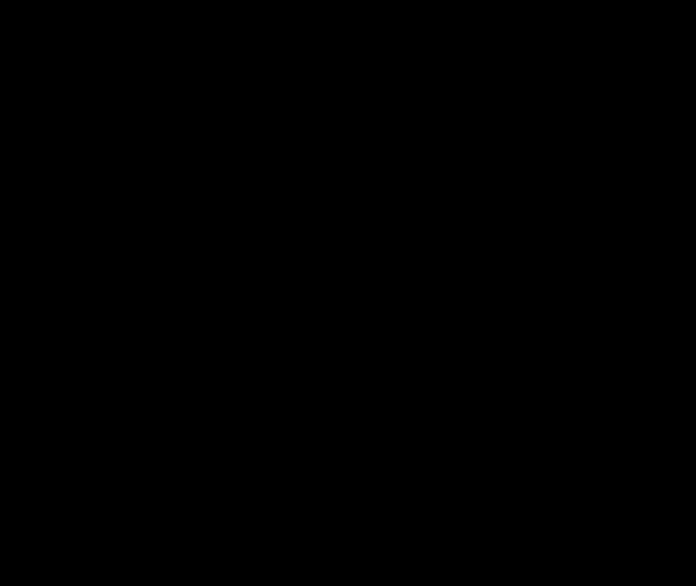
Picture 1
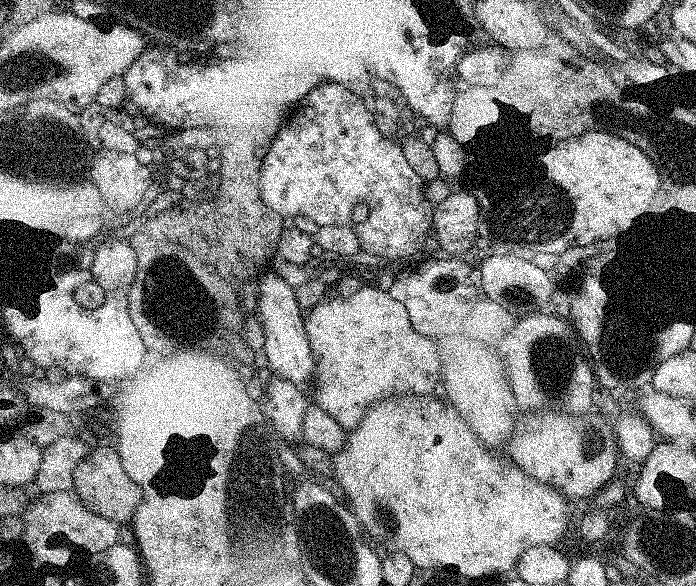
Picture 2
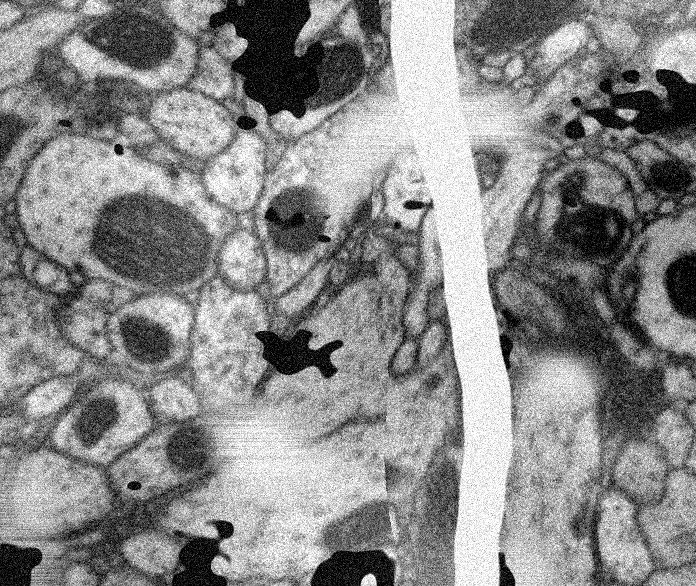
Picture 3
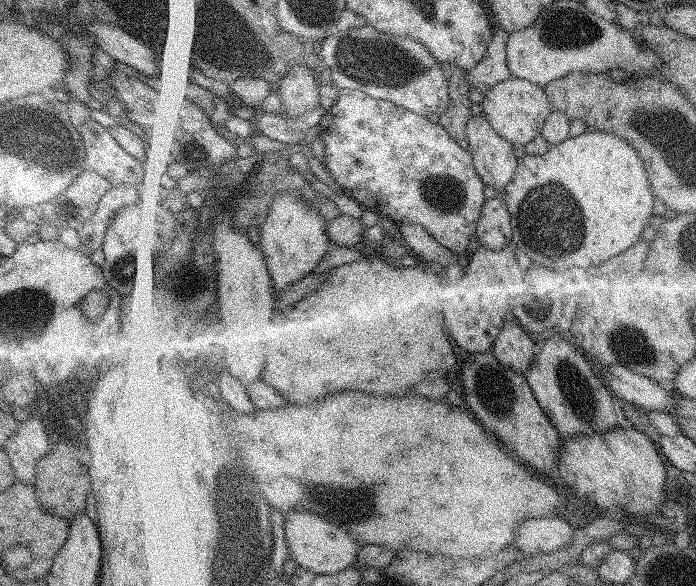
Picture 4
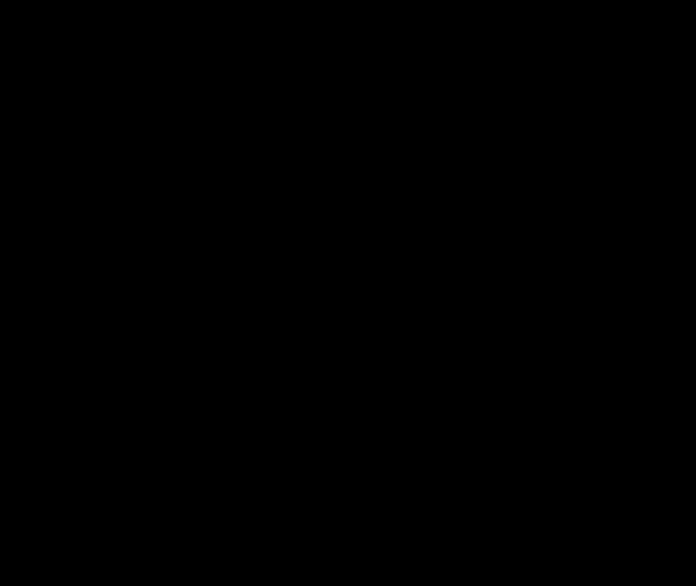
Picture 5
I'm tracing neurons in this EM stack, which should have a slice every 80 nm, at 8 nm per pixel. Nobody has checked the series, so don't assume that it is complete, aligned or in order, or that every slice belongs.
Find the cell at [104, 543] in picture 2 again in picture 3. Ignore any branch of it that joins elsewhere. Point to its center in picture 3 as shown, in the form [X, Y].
[690, 512]

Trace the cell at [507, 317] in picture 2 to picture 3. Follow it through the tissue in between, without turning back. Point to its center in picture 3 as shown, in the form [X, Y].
[176, 402]

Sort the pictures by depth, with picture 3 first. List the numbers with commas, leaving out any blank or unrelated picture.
3, 4, 2

